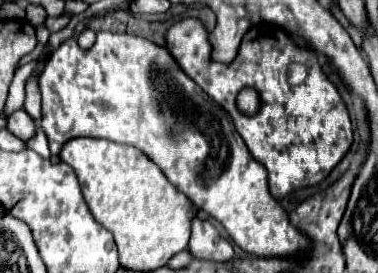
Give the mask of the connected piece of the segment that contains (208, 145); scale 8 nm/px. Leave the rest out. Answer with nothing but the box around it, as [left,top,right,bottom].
[38,31,310,257]

